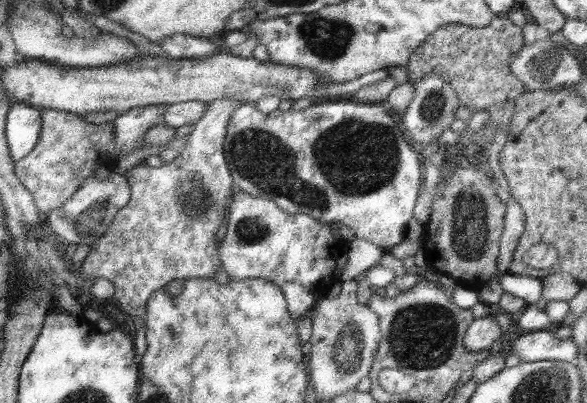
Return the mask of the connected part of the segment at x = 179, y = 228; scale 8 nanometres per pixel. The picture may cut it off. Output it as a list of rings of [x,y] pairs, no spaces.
[[[220,98],[208,102],[208,107],[200,118],[191,125],[192,130],[183,138],[184,147],[168,164],[149,167],[144,164],[134,165],[125,171],[129,186],[129,200],[116,212],[112,222],[98,240],[90,244],[90,252],[80,264],[78,274],[86,279],[80,282],[74,294],[88,292],[94,280],[104,278],[112,284],[118,306],[128,316],[144,318],[148,297],[173,280],[212,279],[220,268],[216,252],[216,231],[222,224],[222,210],[228,207],[232,196],[233,180],[228,172],[223,155],[222,143],[226,125],[234,107],[240,102],[231,98]]]

